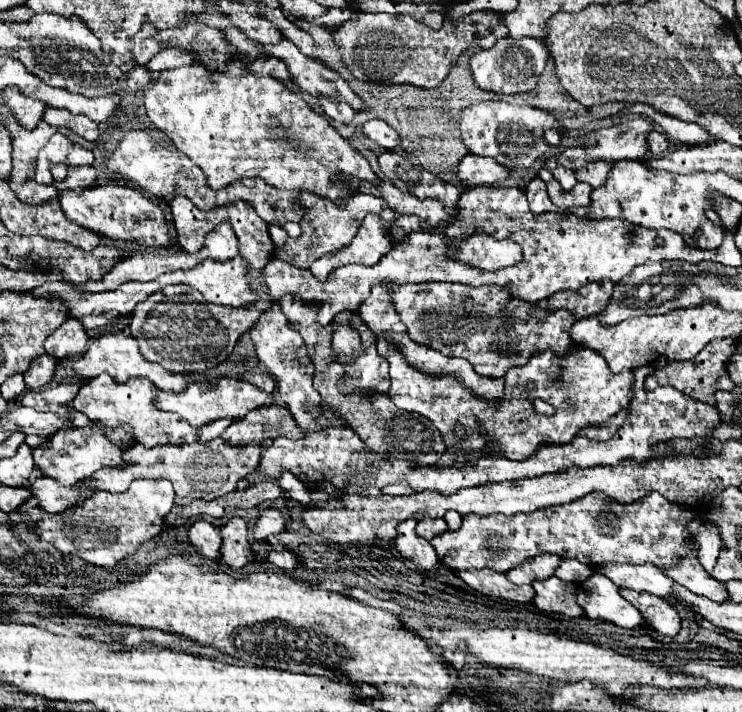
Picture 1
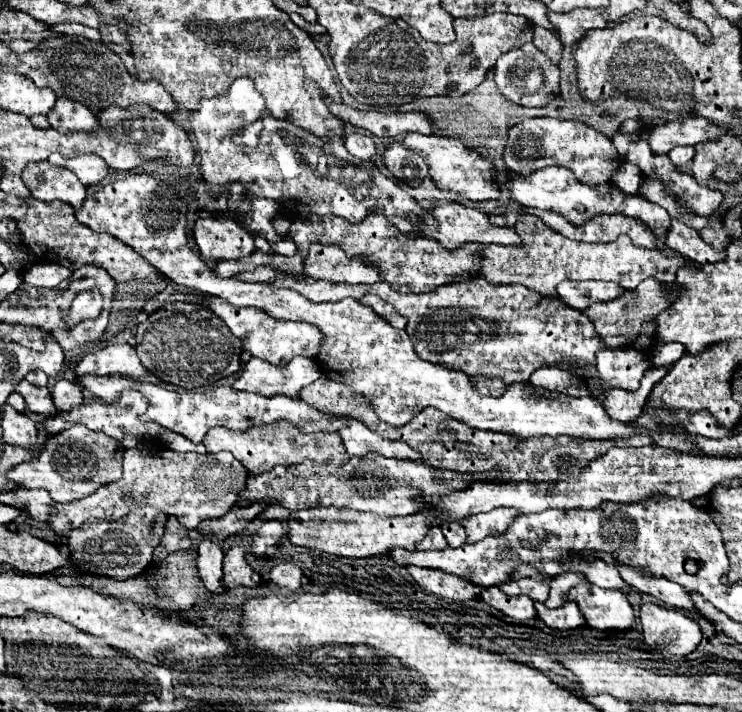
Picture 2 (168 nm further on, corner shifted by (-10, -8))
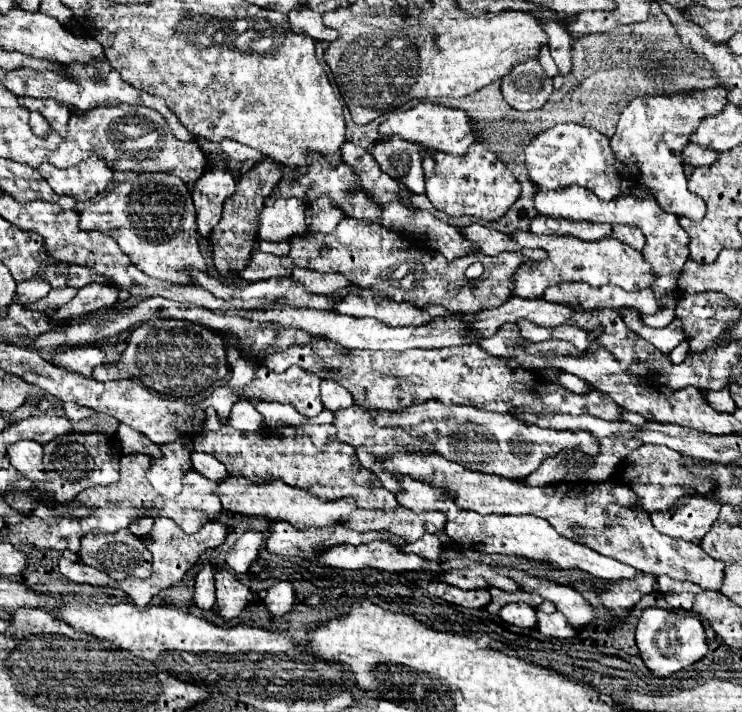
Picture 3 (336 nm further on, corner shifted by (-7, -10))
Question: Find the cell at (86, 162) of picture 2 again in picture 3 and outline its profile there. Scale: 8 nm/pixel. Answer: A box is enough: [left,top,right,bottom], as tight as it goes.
[37,156,113,200]

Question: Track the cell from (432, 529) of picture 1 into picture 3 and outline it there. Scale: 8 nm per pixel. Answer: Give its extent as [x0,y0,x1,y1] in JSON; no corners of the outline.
[401,534,443,560]

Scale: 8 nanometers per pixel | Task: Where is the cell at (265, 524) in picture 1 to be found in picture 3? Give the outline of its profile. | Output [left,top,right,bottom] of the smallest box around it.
[227,532,265,572]

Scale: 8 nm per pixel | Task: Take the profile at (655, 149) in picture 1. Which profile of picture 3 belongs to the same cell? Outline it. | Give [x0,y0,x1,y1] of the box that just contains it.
[683,144,717,166]

